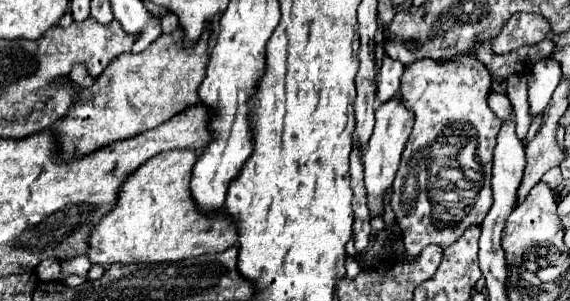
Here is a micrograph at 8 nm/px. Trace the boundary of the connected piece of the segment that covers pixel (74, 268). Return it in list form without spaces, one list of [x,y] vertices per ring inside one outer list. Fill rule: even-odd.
[[[76,256],[70,262],[62,262],[62,278],[70,276],[70,274],[78,274],[78,276],[86,278],[88,272],[90,272],[90,266],[92,264],[88,262],[86,256]]]

